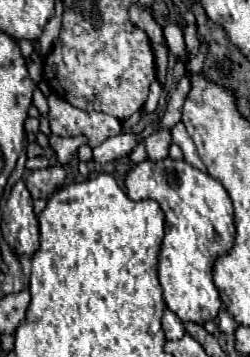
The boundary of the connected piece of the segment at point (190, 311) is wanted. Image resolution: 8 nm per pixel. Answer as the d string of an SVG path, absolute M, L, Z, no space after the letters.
M164 158L160 162L144 160L126 176L126 194L132 200L152 198L166 216L166 236L160 250L158 276L166 306L182 322L206 324L222 308L222 300L212 280L214 262L234 246L234 210L224 186L210 174L204 174L184 160Z

